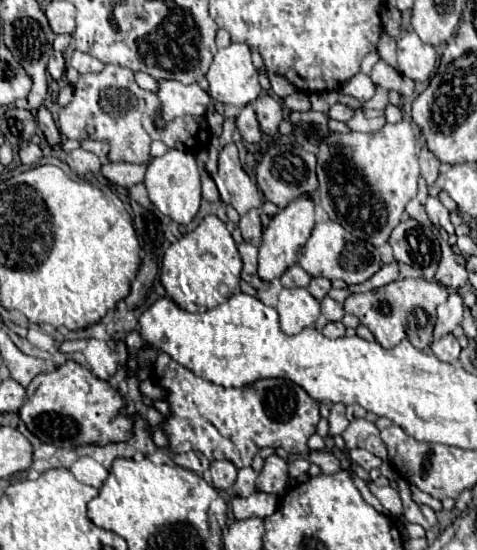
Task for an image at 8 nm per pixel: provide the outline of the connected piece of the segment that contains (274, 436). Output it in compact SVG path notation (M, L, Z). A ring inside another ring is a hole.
M158 353L154 365L154 379L166 391L166 403L170 405L170 415L164 417L162 431L168 439L168 447L172 453L186 453L196 447L196 451L206 455L210 461L228 459L240 469L244 465L250 465L252 457L262 447L282 447L288 453L308 451L306 441L316 431L316 425L320 421L318 403L302 387L288 379L258 379L244 389L226 389L210 385L208 381L192 375L186 367L172 361L168 353Z

